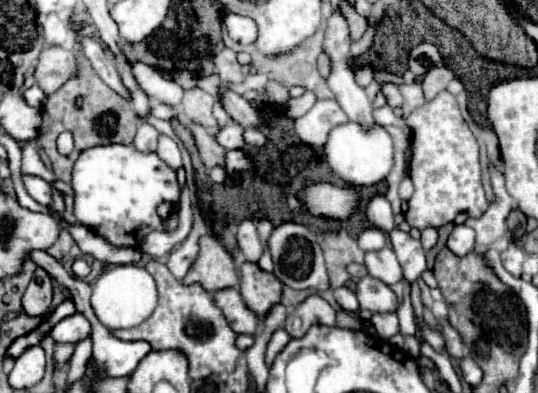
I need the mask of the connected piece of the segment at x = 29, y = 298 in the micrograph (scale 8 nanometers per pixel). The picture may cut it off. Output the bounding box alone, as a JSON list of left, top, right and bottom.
[23,267,51,315]

